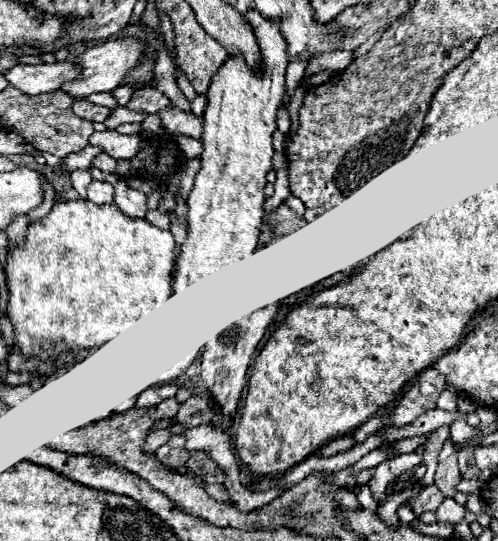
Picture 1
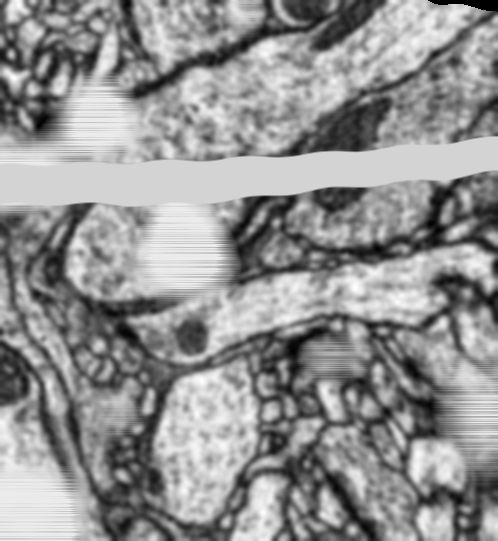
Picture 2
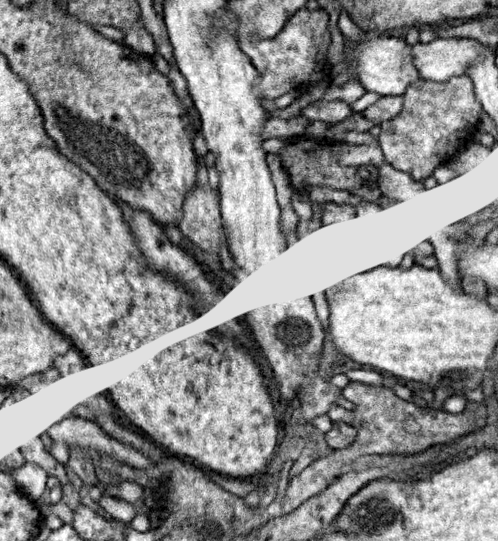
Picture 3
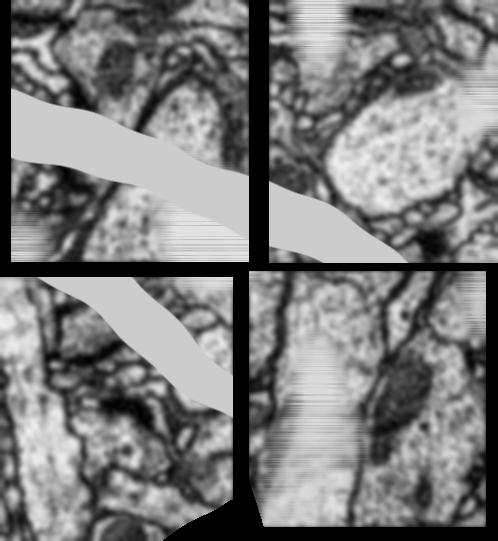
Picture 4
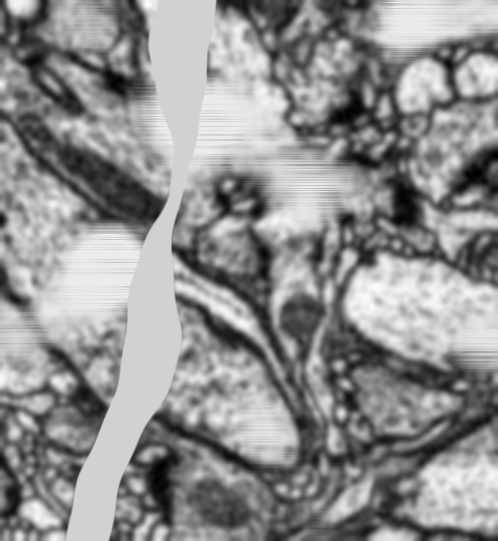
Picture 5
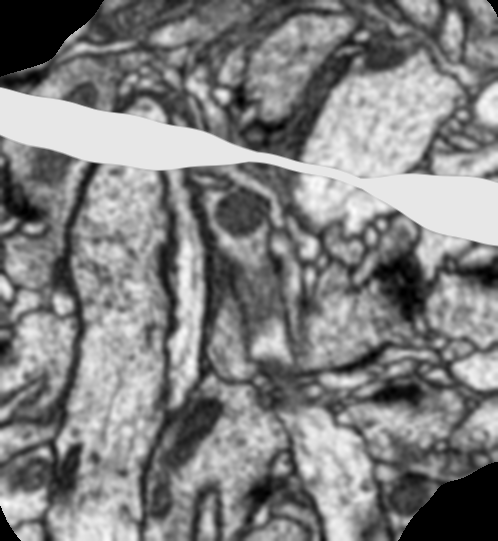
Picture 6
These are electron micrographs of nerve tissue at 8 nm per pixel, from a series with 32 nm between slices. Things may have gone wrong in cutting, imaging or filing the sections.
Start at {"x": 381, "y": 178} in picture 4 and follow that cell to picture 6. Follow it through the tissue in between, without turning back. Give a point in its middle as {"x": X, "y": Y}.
{"x": 377, "y": 126}

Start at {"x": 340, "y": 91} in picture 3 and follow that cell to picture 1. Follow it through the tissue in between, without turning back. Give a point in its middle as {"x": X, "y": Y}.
{"x": 123, "y": 93}

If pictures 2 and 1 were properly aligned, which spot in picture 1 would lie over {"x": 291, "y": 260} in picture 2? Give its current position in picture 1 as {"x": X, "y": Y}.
{"x": 276, "y": 211}

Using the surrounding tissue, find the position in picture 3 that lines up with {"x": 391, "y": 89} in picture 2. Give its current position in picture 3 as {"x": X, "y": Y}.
{"x": 45, "y": 106}

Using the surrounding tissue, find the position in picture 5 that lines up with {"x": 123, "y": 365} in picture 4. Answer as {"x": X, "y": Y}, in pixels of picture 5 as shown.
{"x": 367, "y": 143}

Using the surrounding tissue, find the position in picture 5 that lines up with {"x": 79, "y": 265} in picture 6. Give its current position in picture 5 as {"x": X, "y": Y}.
{"x": 107, "y": 394}

